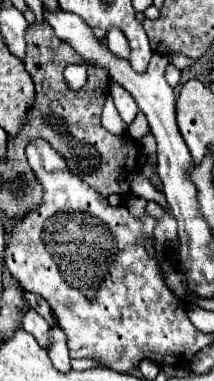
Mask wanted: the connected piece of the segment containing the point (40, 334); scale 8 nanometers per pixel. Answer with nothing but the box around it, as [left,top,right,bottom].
[23,308,49,350]

